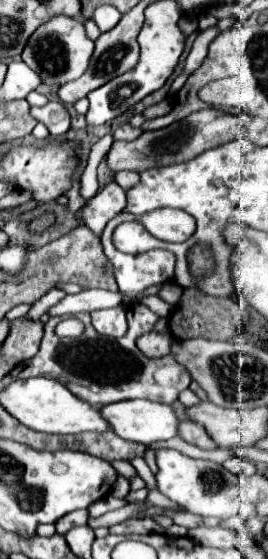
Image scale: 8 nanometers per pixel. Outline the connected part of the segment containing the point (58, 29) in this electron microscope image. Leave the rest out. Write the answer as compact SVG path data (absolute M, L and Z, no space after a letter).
M54 16L46 24L34 32L22 52L22 60L40 76L40 80L48 86L62 86L66 82L76 80L86 72L90 56L94 52L94 42L86 36L80 20L68 16Z

